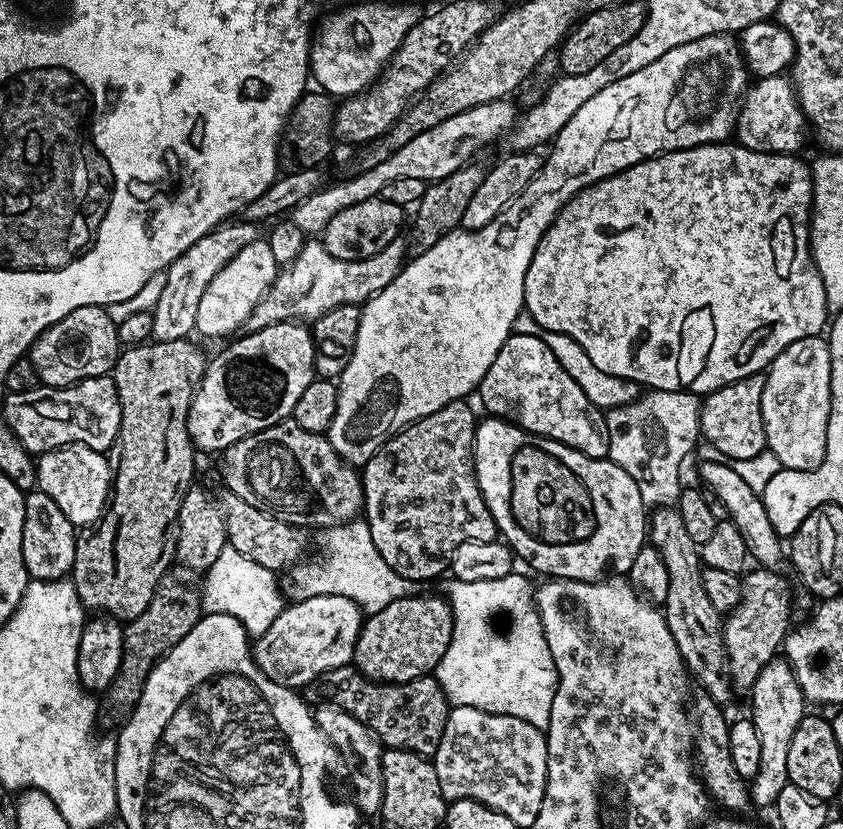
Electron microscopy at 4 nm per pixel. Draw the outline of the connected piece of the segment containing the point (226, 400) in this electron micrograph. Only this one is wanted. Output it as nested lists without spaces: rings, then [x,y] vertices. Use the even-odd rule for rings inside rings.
[[[285,322],[266,326],[257,332],[245,331],[237,335],[232,342],[229,348],[222,349],[213,360],[211,357],[207,361],[204,376],[199,384],[195,385],[192,394],[192,405],[188,411],[188,433],[193,445],[201,453],[223,454],[242,438],[258,434],[289,419],[298,397],[306,391],[306,386],[310,386],[310,382],[316,376],[312,330],[307,323]]]

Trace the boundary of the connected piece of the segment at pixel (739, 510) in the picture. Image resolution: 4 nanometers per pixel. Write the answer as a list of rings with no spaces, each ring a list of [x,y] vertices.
[[[701,459],[700,465],[700,480],[699,483],[703,485],[705,489],[713,497],[714,495],[720,499],[719,507],[725,508],[727,515],[730,517],[732,523],[738,526],[738,530],[742,534],[742,538],[746,542],[751,559],[755,561],[757,565],[771,568],[773,570],[779,569],[780,563],[785,563],[786,560],[786,548],[782,545],[782,537],[776,533],[774,526],[770,526],[770,518],[766,515],[766,508],[761,494],[755,493],[754,490],[746,484],[745,479],[741,474],[733,468],[731,463],[725,461],[708,461]]]

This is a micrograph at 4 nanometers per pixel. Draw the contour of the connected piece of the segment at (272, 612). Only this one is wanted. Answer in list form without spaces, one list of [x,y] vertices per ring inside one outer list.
[[[226,546],[213,566],[208,568],[201,587],[201,609],[206,613],[230,614],[242,622],[251,637],[260,636],[270,628],[284,607],[283,593],[276,588],[277,575],[258,565],[235,548]]]

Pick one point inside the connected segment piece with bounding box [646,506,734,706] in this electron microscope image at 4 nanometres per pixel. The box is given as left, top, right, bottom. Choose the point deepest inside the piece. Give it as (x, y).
(698, 630)

